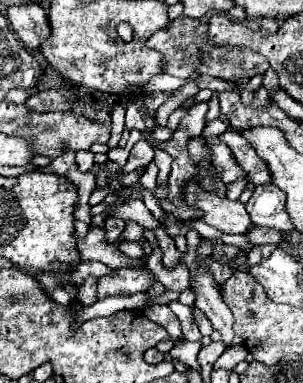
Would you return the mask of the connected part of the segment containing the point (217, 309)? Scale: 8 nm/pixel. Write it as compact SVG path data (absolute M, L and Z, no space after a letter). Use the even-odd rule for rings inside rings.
M200 274L196 278L190 278L190 282L192 282L192 288L196 290L194 306L200 308L206 314L206 318L210 320L212 328L222 334L222 344L228 350L234 340L234 330L232 330L234 316L232 316L230 308L226 306L226 302L222 300L214 278L210 274Z

